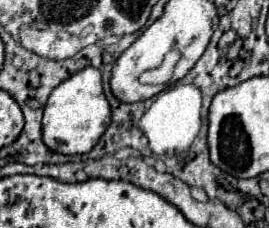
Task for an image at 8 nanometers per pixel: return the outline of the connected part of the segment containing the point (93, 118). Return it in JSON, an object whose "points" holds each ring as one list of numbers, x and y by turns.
{"points":[[86,67,76,75,68,77,50,93,42,119,44,143,48,145,48,149,62,155,84,155,92,151,92,147,104,135,108,123,110,123,110,105,104,97,100,71,96,67]]}

